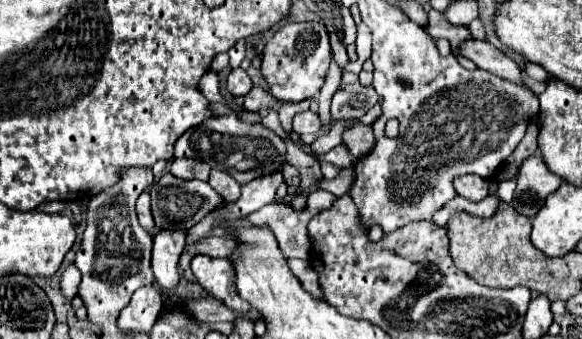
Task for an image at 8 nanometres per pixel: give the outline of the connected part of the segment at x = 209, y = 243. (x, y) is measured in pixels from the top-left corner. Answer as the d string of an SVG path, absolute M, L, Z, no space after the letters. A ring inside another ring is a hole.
M217 233L217 235L211 235L207 239L203 239L201 243L195 243L195 245L187 245L183 249L183 255L179 258L179 265L183 269L183 274L187 279L195 282L196 278L191 272L190 262L193 255L209 255L209 257L229 257L229 253L233 253L233 249L237 249L237 239L233 235L223 235L223 233Z

